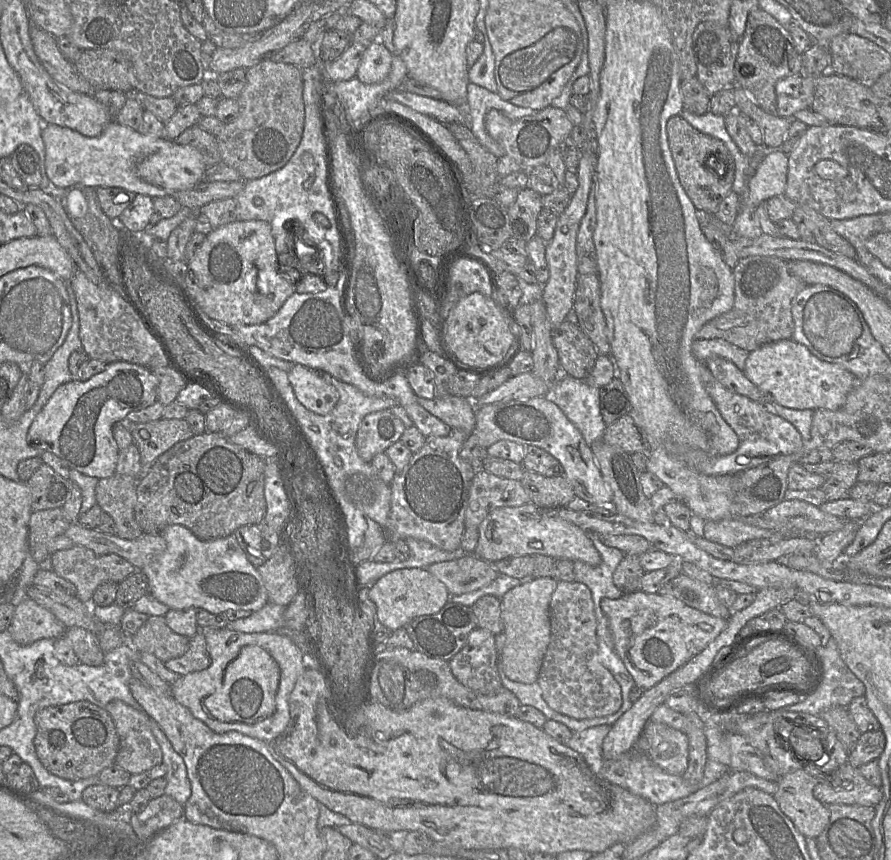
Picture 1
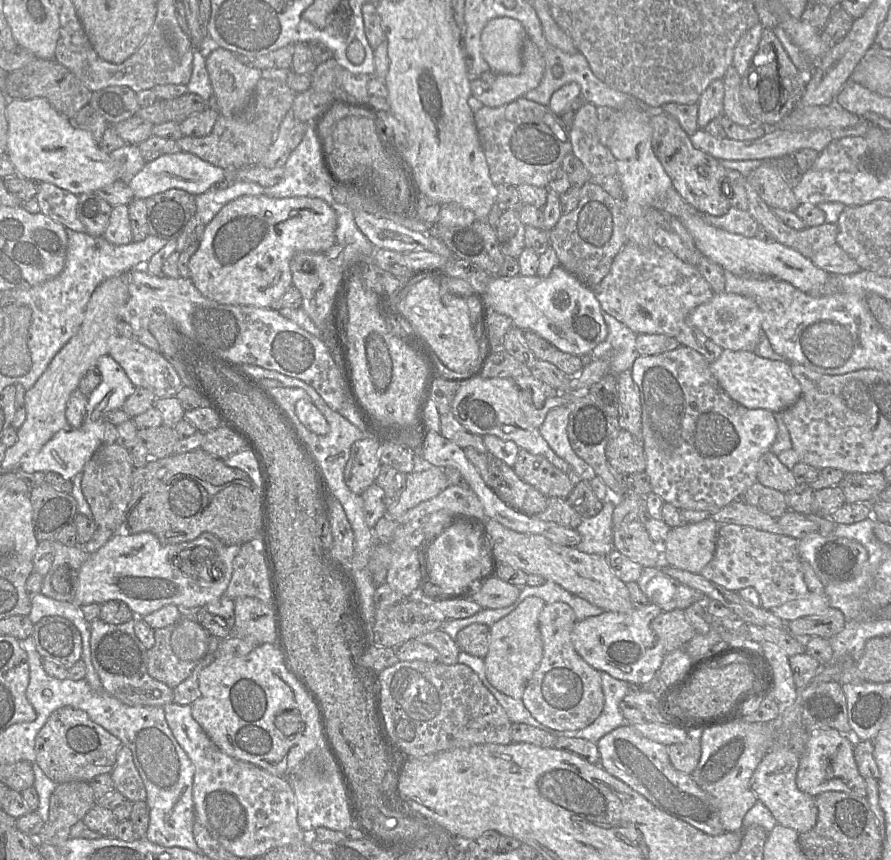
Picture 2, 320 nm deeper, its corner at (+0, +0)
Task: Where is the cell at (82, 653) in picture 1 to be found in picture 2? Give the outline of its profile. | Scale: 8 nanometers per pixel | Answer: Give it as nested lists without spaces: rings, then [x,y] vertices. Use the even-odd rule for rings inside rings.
[[[61,616],[43,617],[34,625],[31,634],[43,659],[73,667],[82,657],[82,638],[76,626]]]

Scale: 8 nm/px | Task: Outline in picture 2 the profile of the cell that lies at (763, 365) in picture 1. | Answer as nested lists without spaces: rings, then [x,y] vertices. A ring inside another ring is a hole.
[[[723,349],[719,358],[710,364],[710,369],[723,390],[749,409],[782,412],[795,404],[802,393],[799,382],[791,372],[791,363],[763,358],[754,351]]]

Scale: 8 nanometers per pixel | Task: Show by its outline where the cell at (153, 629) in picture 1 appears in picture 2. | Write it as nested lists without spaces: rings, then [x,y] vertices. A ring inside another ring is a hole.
[[[196,613],[181,614],[171,625],[154,629],[154,640],[154,645],[147,650],[148,674],[171,689],[188,678],[205,656],[217,650],[221,641],[202,625]]]

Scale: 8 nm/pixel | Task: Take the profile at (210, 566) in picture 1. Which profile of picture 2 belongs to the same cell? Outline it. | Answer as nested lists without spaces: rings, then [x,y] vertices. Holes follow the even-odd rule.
[[[117,532],[100,549],[91,553],[82,564],[73,603],[83,606],[92,603],[104,604],[113,600],[121,601],[136,617],[146,616],[169,604],[185,608],[205,608],[208,603],[224,596],[232,577],[234,558],[239,549],[240,545],[226,545],[211,533],[203,533],[192,541],[163,545],[150,532]]]

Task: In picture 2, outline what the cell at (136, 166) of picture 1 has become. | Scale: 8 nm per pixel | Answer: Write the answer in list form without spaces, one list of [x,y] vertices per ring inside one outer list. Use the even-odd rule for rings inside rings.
[[[45,98],[28,100],[9,99],[5,108],[8,123],[6,153],[16,175],[35,182],[51,183],[74,195],[94,193],[118,180],[124,173],[124,166],[104,152],[92,134],[74,125],[74,118],[68,119],[56,111]]]

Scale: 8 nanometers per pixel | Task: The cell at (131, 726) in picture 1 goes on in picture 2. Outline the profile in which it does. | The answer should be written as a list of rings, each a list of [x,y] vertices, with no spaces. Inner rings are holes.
[[[122,745],[116,763],[110,773],[114,789],[132,803],[146,801],[146,789],[137,771],[131,750]]]

